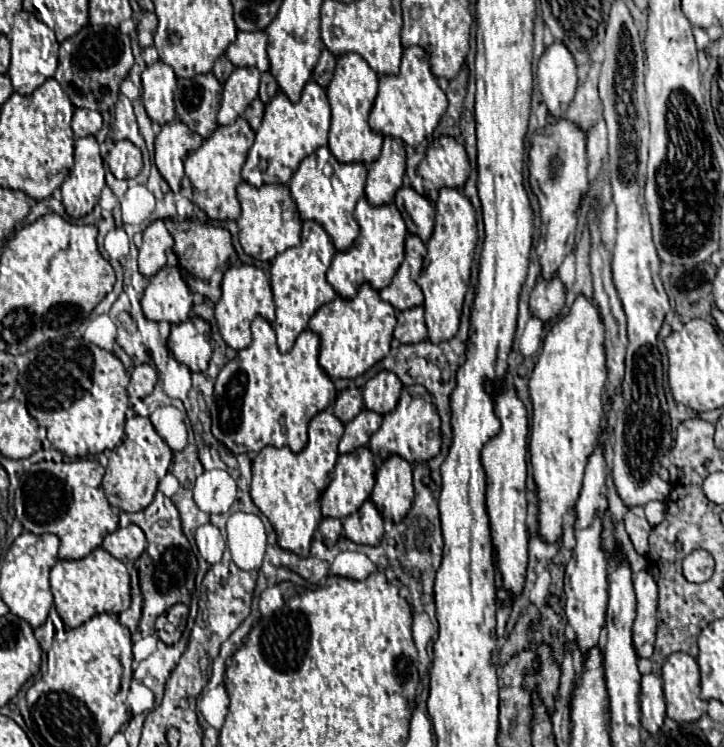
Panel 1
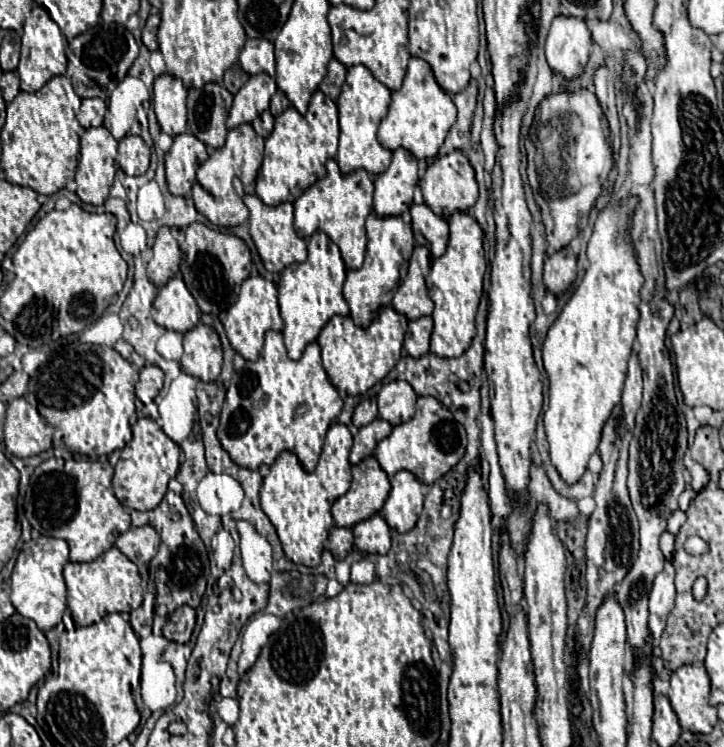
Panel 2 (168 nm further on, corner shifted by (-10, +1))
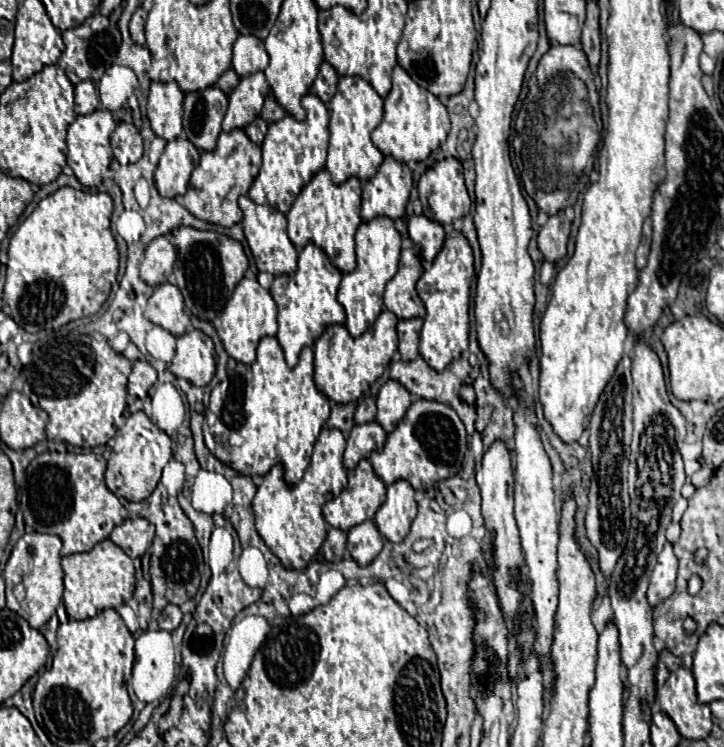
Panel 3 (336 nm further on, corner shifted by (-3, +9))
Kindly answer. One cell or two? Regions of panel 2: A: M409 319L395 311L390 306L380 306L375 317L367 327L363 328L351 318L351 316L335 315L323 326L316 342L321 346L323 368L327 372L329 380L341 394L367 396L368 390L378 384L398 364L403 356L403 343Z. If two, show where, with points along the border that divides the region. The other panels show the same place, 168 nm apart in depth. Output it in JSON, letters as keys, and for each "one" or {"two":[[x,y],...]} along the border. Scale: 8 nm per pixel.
{"A":"one"}

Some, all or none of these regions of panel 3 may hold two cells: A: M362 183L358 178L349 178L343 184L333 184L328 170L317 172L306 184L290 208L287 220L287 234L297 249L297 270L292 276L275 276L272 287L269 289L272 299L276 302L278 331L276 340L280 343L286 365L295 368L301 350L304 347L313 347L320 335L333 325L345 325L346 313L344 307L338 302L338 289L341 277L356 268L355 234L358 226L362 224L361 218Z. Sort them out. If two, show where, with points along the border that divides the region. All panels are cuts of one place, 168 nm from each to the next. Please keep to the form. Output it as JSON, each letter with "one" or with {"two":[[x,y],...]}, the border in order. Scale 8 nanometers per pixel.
{"A":{"two":[[299,249],[308,242],[313,243],[325,254],[342,275]]}}

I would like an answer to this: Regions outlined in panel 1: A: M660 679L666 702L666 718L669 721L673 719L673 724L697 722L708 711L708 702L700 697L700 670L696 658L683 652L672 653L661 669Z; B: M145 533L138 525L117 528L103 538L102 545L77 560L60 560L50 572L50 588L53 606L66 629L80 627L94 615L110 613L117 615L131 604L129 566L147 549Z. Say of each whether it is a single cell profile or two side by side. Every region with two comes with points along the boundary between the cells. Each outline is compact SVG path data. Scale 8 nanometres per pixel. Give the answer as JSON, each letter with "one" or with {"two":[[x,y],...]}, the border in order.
{"A":"one","B":{"two":[[100,546],[115,556],[129,565]]}}

